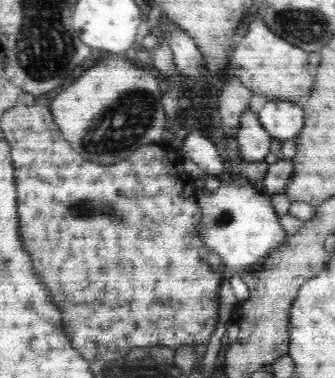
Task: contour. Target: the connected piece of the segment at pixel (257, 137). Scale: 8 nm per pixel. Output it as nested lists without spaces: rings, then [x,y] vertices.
[[[245,110],[239,124],[236,138],[238,153],[243,162],[263,162],[271,151],[274,140],[264,126],[261,126],[257,113]]]

